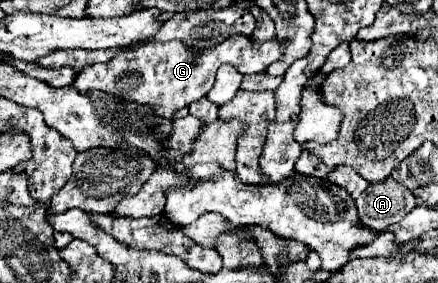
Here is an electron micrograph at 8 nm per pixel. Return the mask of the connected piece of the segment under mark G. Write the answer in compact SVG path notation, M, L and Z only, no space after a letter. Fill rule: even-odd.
M240 33L230 35L222 43L208 49L194 49L176 39L166 43L146 41L142 45L118 51L118 55L108 63L94 63L88 69L82 69L74 79L74 87L82 95L88 95L92 91L104 91L108 95L118 97L120 101L150 105L156 111L156 115L170 119L180 107L186 107L192 101L202 99L212 89L214 77L220 65L230 63L242 75L264 73L268 65L282 59L286 45L288 45L288 39L254 41L252 37L240 35Z

